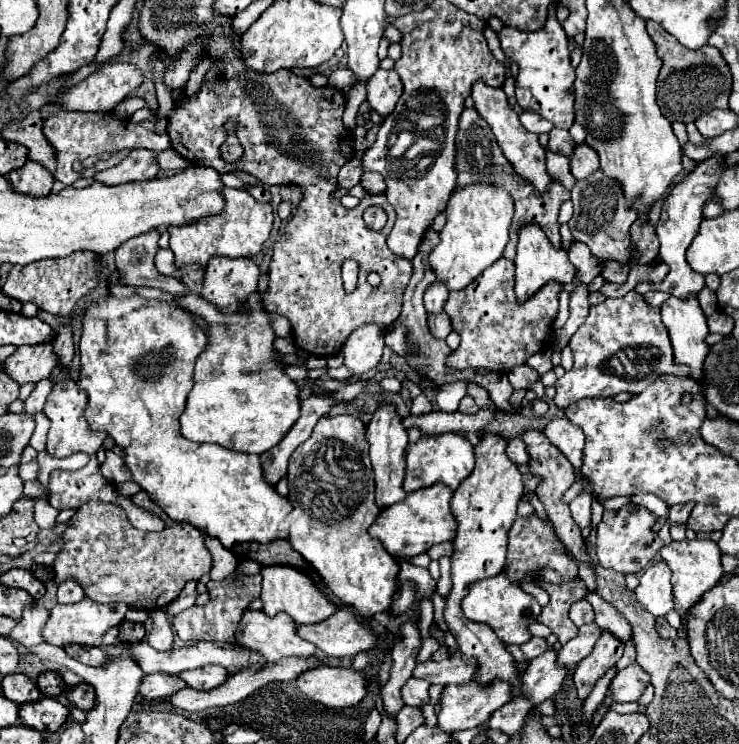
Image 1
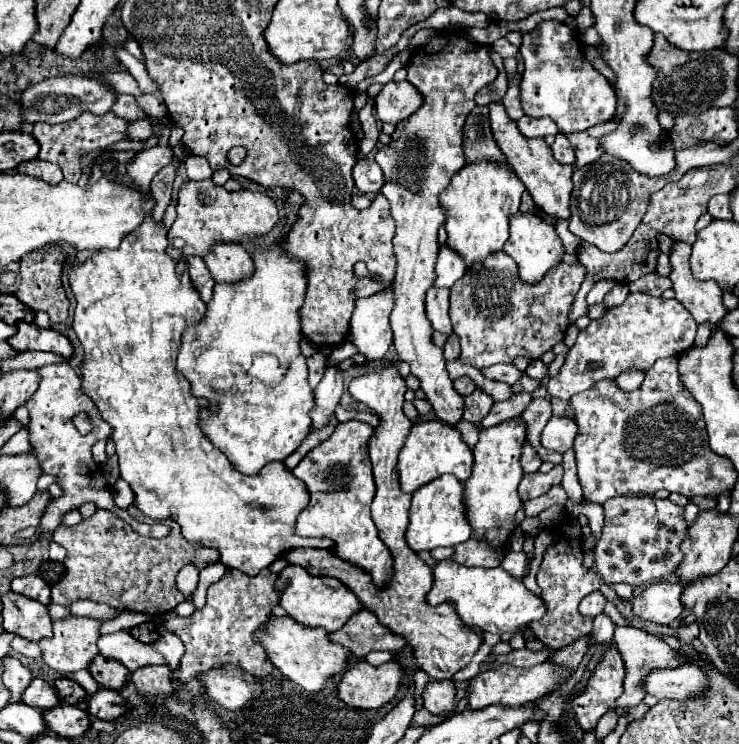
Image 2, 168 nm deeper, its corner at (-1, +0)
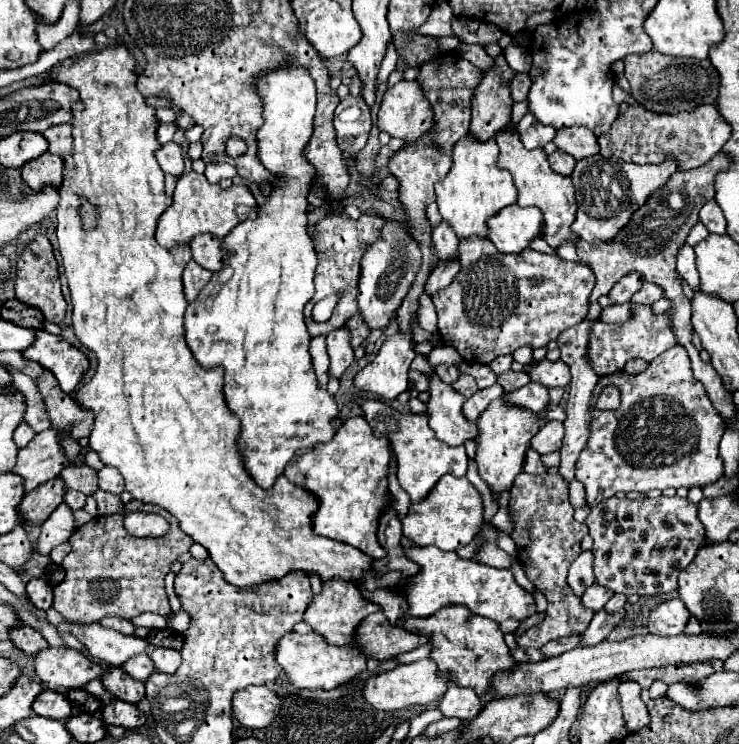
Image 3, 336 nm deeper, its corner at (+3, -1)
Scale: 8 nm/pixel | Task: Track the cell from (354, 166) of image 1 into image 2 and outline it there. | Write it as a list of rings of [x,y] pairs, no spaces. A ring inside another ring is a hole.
[[[358,159],[354,167],[354,181],[364,195],[378,195],[384,185],[384,175],[372,159]]]

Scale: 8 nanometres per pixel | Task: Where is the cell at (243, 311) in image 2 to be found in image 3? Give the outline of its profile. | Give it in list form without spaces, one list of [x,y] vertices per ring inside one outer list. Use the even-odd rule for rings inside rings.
[[[290,66],[290,70],[264,74],[258,82],[258,94],[264,100],[264,126],[258,132],[258,158],[280,180],[274,184],[274,192],[266,204],[260,206],[258,218],[240,222],[224,238],[232,256],[188,306],[184,314],[184,336],[190,352],[202,368],[224,370],[224,398],[228,408],[240,418],[240,436],[236,440],[240,460],[258,486],[270,488],[284,468],[292,460],[300,458],[302,450],[324,444],[334,436],[330,420],[338,416],[338,406],[334,398],[316,384],[316,374],[308,354],[310,334],[304,324],[304,306],[314,294],[312,282],[316,270],[316,252],[310,236],[306,234],[306,194],[312,186],[314,168],[310,168],[310,162],[302,158],[302,150],[312,134],[316,108],[314,80],[306,70],[302,70],[302,66]]]

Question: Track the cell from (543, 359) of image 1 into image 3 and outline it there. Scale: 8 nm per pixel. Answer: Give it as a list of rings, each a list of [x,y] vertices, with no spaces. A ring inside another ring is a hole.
[[[506,354],[506,356],[502,356],[502,358],[496,358],[496,360],[490,364],[490,368],[492,368],[496,374],[502,374],[502,372],[508,372],[508,370],[512,368],[512,362],[514,362],[514,358],[512,358],[510,354]]]

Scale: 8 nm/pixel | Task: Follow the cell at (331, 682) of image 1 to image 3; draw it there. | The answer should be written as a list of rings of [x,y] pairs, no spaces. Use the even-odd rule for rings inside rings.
[[[424,658],[418,662],[402,664],[402,666],[396,666],[392,670],[382,672],[382,674],[370,676],[370,678],[360,682],[358,690],[362,692],[362,698],[370,706],[374,706],[376,710],[392,712],[392,710],[400,710],[400,708],[406,708],[412,704],[432,704],[432,702],[440,700],[440,696],[446,690],[446,684],[448,684],[448,678],[438,676],[434,662],[430,662],[430,658]]]

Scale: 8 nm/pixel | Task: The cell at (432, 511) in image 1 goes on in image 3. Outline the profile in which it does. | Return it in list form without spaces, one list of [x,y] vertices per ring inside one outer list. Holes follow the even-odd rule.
[[[452,474],[442,476],[426,498],[410,504],[408,514],[402,518],[406,538],[410,538],[416,546],[438,546],[440,550],[456,550],[460,546],[470,544],[472,538],[476,536],[476,532],[480,530],[482,522],[484,522],[484,518],[482,518],[482,498],[480,498],[478,490],[466,478],[456,478]]]

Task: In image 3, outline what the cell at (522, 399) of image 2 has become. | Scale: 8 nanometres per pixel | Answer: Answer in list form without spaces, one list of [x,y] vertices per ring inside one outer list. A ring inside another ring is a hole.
[[[530,382],[530,384],[502,396],[502,400],[506,404],[526,408],[530,412],[542,410],[542,406],[546,406],[546,398],[548,398],[548,390],[544,386],[538,386],[536,382]]]

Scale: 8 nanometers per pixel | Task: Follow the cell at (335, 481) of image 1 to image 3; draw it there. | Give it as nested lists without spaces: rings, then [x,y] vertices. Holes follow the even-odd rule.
[[[356,416],[344,420],[330,442],[314,446],[292,462],[284,476],[318,498],[318,510],[310,518],[314,534],[350,544],[376,560],[386,556],[386,550],[376,538],[376,528],[378,514],[382,512],[382,506],[386,506],[388,462],[388,438],[376,436],[368,422],[362,416]]]

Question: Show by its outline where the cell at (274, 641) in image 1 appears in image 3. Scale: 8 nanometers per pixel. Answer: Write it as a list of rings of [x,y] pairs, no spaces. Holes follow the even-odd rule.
[[[284,634],[276,644],[276,662],[286,672],[288,680],[300,690],[334,690],[346,684],[356,674],[366,670],[366,656],[350,646],[332,646],[320,634]]]

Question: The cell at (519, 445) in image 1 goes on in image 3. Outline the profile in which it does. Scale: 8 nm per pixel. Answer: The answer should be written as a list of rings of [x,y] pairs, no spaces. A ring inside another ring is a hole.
[[[530,448],[528,454],[526,454],[524,472],[530,472],[530,474],[542,474],[542,472],[546,472],[546,466],[540,462],[540,454],[534,452],[532,448]]]

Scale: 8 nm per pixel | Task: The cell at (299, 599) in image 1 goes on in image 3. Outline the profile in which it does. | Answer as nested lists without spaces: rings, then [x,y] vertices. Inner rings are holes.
[[[334,578],[334,580],[322,582],[322,592],[312,596],[312,600],[304,612],[304,622],[310,624],[312,630],[316,634],[324,636],[326,642],[330,642],[330,644],[352,644],[352,636],[354,636],[358,622],[362,622],[368,614],[378,612],[378,610],[380,610],[380,606],[364,600],[352,582]]]

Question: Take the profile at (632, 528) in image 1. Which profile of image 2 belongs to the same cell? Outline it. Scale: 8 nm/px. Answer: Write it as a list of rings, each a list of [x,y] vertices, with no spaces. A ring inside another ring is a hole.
[[[614,497],[604,505],[604,529],[602,537],[596,545],[596,571],[604,583],[628,583],[632,587],[648,585],[654,581],[666,581],[678,569],[678,561],[682,561],[680,545],[686,539],[688,523],[684,519],[684,507],[674,505],[670,499],[652,499],[648,497]]]

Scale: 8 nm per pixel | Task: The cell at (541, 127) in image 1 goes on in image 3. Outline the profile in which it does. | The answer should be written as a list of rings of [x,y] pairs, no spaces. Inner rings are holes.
[[[530,112],[518,122],[516,130],[520,134],[520,140],[522,140],[524,148],[528,148],[528,150],[542,148],[546,142],[554,140],[554,136],[556,136],[556,130],[554,128],[542,126]]]

